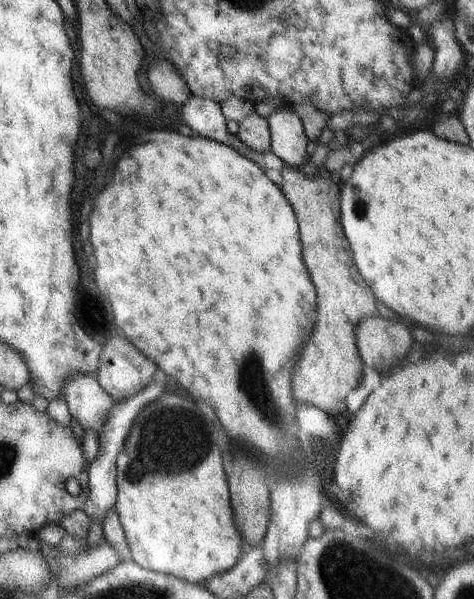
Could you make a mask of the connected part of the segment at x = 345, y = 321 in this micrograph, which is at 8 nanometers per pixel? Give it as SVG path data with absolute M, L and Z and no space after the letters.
M287 164L281 174L280 189L295 213L303 244L303 260L311 272L317 297L314 331L302 351L305 354L297 359L292 396L295 401L313 405L329 416L339 416L348 412L346 396L360 386L362 376L365 376L355 329L364 316L379 316L376 296L355 266L350 242L341 226L338 186L327 178L309 178Z

